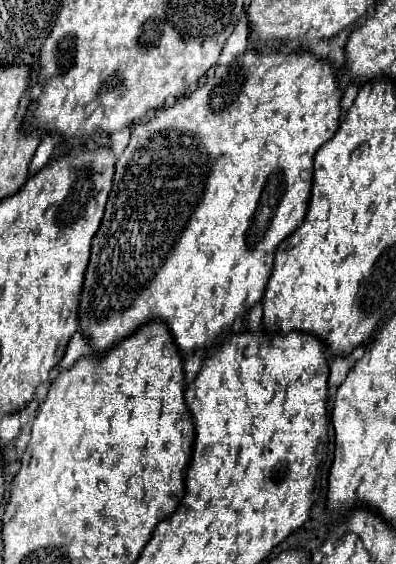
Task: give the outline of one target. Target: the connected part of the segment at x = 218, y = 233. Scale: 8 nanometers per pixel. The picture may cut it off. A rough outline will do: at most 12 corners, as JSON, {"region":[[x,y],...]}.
{"region":[[244,53],[134,125],[94,357],[182,357],[264,297],[340,123],[328,61]]}

